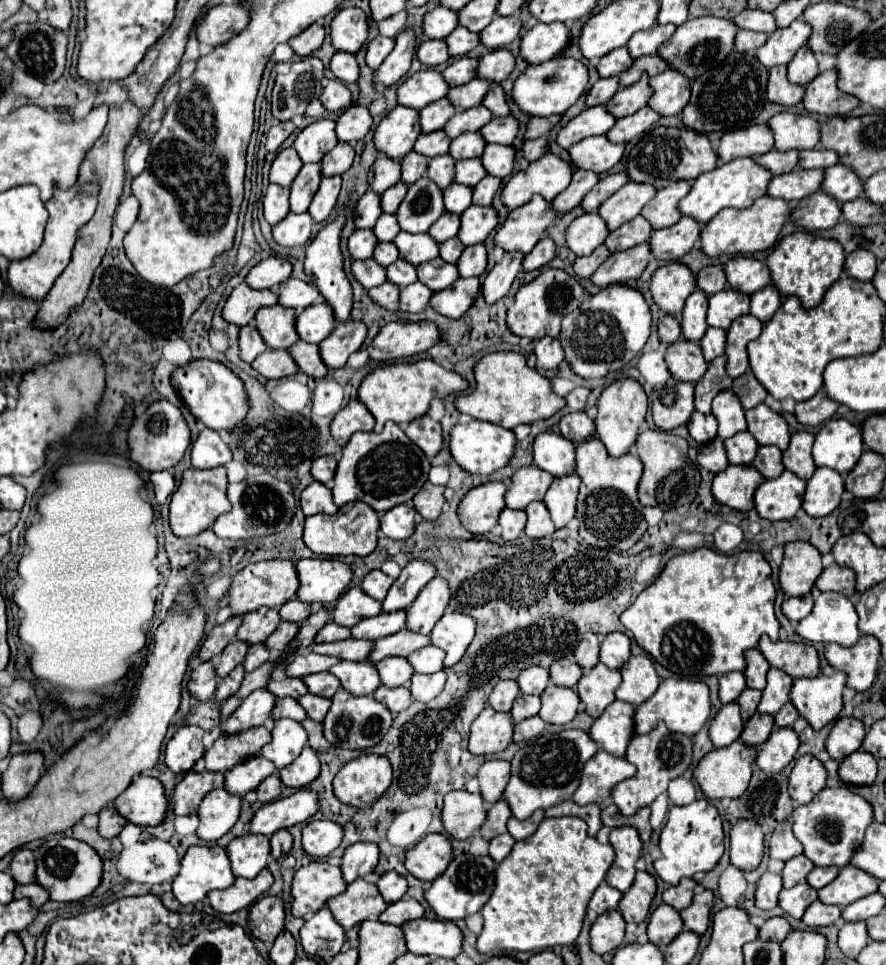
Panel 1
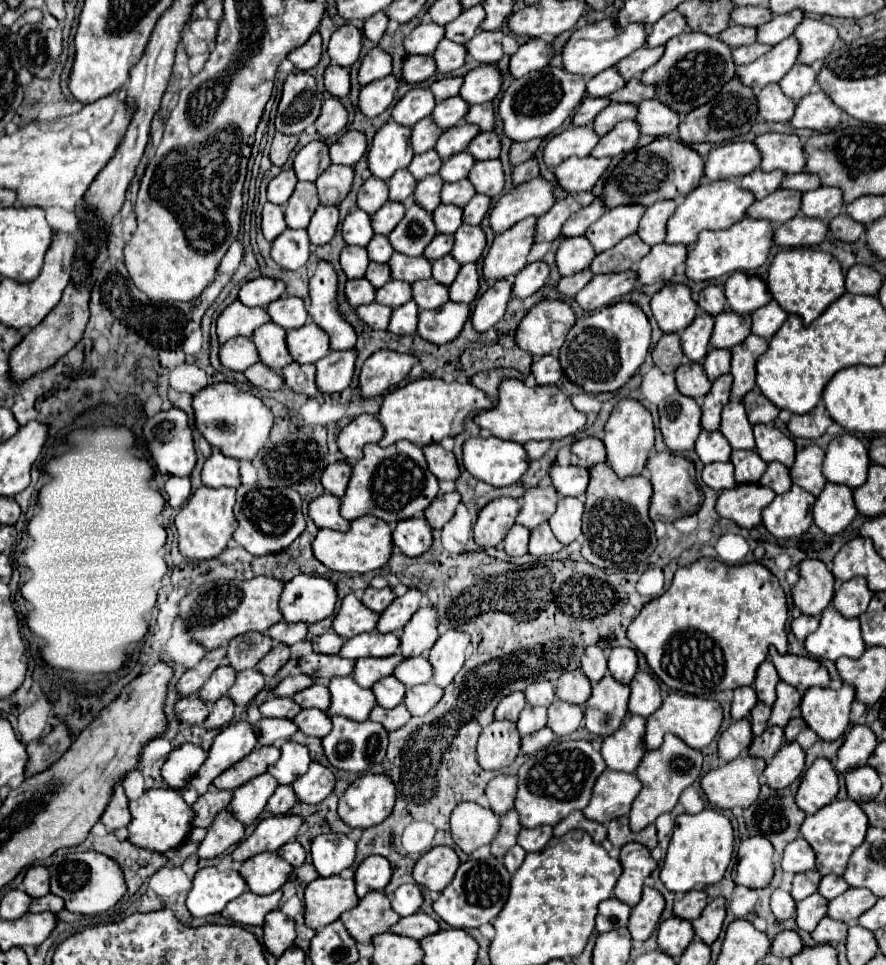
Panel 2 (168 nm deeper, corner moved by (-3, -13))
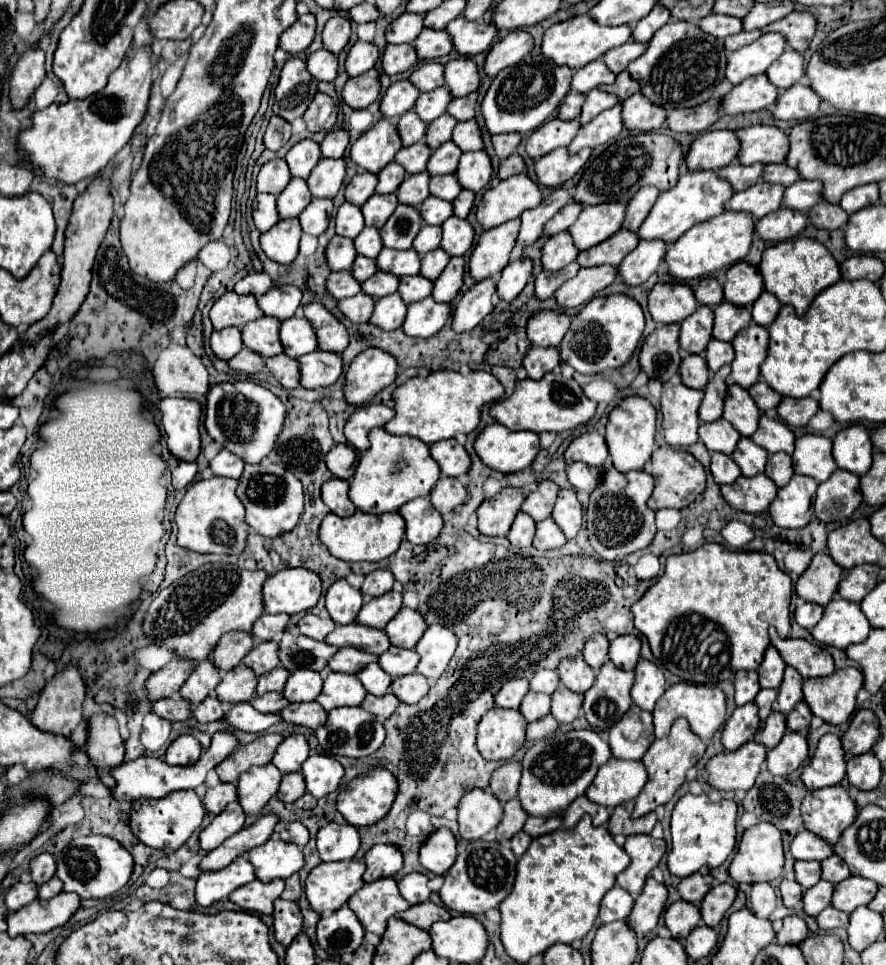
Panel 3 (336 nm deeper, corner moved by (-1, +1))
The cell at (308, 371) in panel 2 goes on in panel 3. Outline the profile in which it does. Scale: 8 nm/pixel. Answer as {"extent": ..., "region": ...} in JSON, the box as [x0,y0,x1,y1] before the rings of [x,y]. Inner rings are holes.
{"extent":[264,354,300,390],"region":[[[278,354],[272,358],[264,360],[266,368],[270,370],[270,374],[288,390],[298,388],[300,386],[300,368],[298,362],[294,358],[288,358],[286,354]]]}

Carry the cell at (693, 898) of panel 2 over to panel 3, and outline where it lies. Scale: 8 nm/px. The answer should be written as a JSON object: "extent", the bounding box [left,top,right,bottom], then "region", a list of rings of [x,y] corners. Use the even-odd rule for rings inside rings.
{"extent":[678,874,714,904],"region":[[[690,874],[686,878],[682,878],[680,886],[678,886],[678,892],[680,896],[686,900],[686,902],[692,902],[692,904],[700,904],[702,898],[708,894],[708,890],[712,888],[714,884],[714,878],[710,874]]]}

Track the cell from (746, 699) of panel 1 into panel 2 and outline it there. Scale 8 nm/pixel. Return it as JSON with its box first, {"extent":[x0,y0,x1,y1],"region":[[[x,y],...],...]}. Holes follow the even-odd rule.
{"extent":[750,702,772,736],"region":[[[758,702],[758,704],[752,708],[752,712],[750,712],[750,722],[752,722],[752,732],[754,732],[754,736],[760,736],[760,732],[764,732],[770,712],[772,712],[772,708],[766,706],[766,704],[762,704],[762,702]]]}

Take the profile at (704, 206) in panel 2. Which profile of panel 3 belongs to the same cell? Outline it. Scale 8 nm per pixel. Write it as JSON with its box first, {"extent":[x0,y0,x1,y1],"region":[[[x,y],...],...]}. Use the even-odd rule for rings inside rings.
{"extent":[638,172,732,244],"region":[[[684,172],[678,178],[678,184],[666,192],[660,192],[654,208],[650,210],[648,218],[638,228],[640,240],[662,240],[666,244],[674,244],[688,228],[694,224],[706,222],[724,212],[724,202],[732,196],[732,188],[726,180],[718,178],[716,172]]]}

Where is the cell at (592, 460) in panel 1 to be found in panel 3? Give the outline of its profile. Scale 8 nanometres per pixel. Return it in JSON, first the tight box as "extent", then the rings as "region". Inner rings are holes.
{"extent":[586,466,654,560],"region":[[[614,466],[606,468],[600,486],[590,494],[590,504],[586,510],[586,530],[592,548],[604,560],[622,560],[624,556],[646,548],[654,534],[654,510],[646,506],[654,488],[654,478],[646,472],[626,472],[620,474]]]}

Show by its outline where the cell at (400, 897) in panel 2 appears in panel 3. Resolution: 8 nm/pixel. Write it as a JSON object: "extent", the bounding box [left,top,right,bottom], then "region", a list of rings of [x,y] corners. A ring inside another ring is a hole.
{"extent":[398,872,432,906],"region":[[[412,872],[412,874],[404,876],[398,882],[398,888],[400,888],[400,894],[406,898],[406,902],[410,906],[426,902],[430,898],[430,892],[432,892],[428,888],[428,876],[420,874],[420,872]]]}

